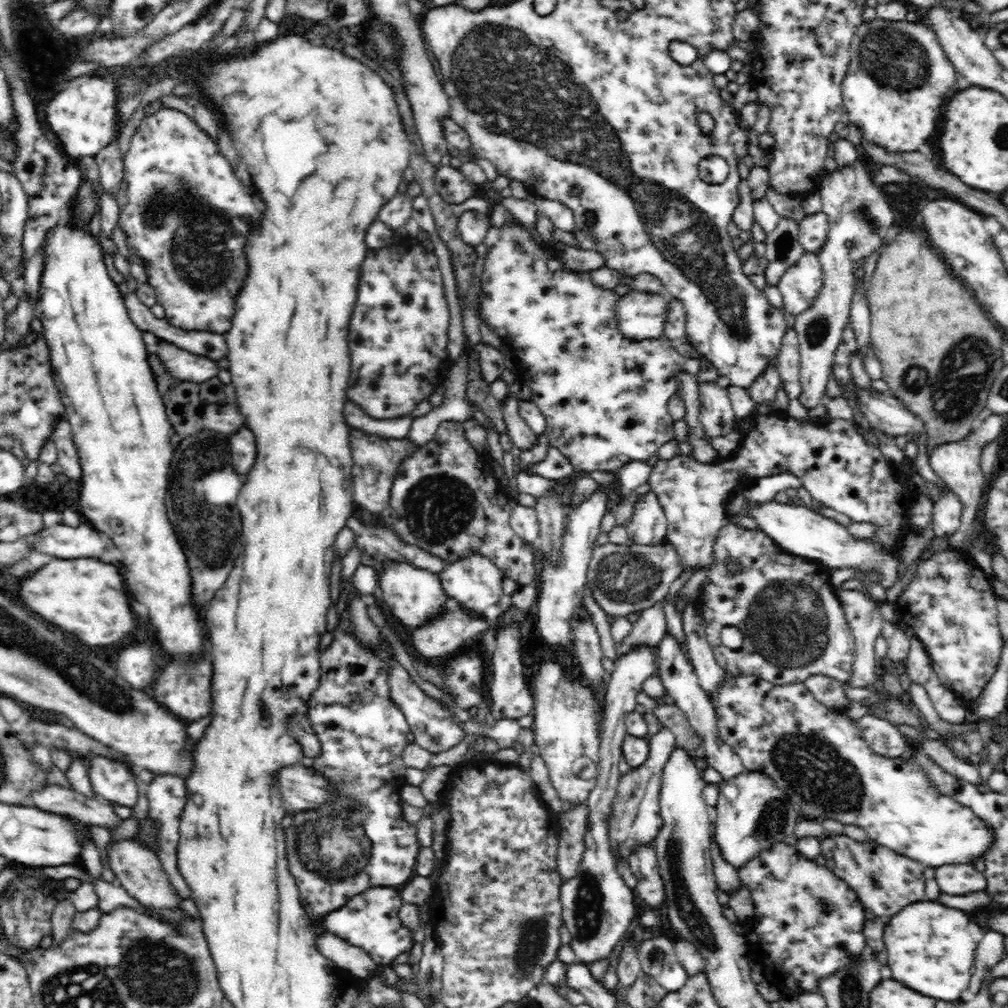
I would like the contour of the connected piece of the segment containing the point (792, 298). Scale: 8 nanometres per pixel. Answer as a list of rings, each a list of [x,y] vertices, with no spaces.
[[[805,252],[794,266],[788,267],[786,272],[780,277],[776,288],[781,293],[784,310],[794,316],[802,314],[808,310],[811,304],[819,296],[819,292],[824,286],[823,267],[820,264],[819,257],[815,253]]]

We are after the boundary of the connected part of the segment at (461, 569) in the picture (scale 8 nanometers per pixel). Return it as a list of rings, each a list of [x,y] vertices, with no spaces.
[[[478,554],[447,564],[446,568],[440,571],[439,576],[442,588],[446,590],[447,596],[458,600],[468,610],[486,610],[488,606],[498,604],[500,596],[504,594],[502,591],[502,580],[504,578],[503,572],[492,564],[490,559]]]

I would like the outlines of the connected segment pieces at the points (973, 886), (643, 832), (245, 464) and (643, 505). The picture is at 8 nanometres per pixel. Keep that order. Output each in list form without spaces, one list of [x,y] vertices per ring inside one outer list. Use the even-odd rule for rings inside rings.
[[[944,864],[935,869],[940,891],[950,896],[966,896],[969,892],[986,891],[986,878],[970,864]]]
[[[663,726],[655,735],[652,735],[648,748],[648,756],[643,764],[621,775],[616,796],[611,802],[611,815],[607,820],[607,833],[612,854],[615,857],[619,854],[624,860],[632,854],[634,846],[653,844],[654,838],[665,823],[661,819],[659,807],[661,776],[667,760],[676,748],[675,736],[667,726]]]
[[[243,427],[236,433],[232,433],[232,469],[240,476],[246,476],[255,466],[257,458],[257,444],[254,434]]]
[[[649,491],[637,498],[633,515],[625,528],[634,544],[657,546],[666,541],[668,519],[654,492]]]

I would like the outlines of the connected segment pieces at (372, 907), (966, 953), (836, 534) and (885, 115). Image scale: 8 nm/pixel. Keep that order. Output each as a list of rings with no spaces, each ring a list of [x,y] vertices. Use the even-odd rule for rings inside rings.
[[[394,887],[370,888],[357,896],[350,897],[340,909],[328,914],[324,920],[327,932],[338,938],[362,948],[379,966],[389,965],[404,952],[410,952],[415,942],[410,929],[402,925],[400,917],[402,898]]]
[[[938,902],[909,904],[890,918],[884,930],[884,944],[892,978],[916,992],[924,992],[924,996],[958,1001],[970,986],[976,942],[970,932],[970,918],[962,910],[946,908]]]
[[[768,501],[754,505],[744,502],[743,508],[758,522],[758,529],[786,553],[813,560],[830,569],[852,567],[854,570],[873,572],[877,576],[877,582],[885,589],[890,588],[899,579],[900,558],[896,554],[878,554],[872,546],[874,540],[856,538],[842,524],[808,509],[804,504]]]
[[[873,19],[864,21],[856,29],[851,42],[851,59],[843,80],[843,105],[848,123],[855,124],[862,132],[864,142],[874,142],[890,152],[912,152],[926,144],[936,132],[936,122],[940,116],[940,102],[944,106],[946,98],[954,90],[956,72],[947,55],[942,52],[932,30],[922,22],[889,21]],[[922,78],[922,84],[910,84]]]

